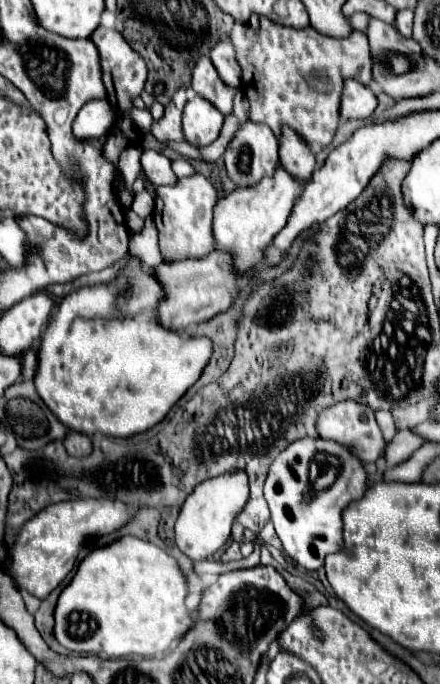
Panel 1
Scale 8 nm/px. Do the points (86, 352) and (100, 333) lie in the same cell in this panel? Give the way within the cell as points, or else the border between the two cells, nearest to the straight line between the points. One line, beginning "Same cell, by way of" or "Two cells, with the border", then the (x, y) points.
Same cell, by way of (92, 343)

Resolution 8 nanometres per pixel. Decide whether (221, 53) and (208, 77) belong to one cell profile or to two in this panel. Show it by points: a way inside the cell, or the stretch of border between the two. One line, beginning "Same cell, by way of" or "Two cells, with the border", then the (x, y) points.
Two cells, with the border (208, 54), (210, 60), (214, 63), (215, 69), (218, 71), (219, 77), (222, 78), (222, 80), (226, 82), (227, 85), (239, 87)

